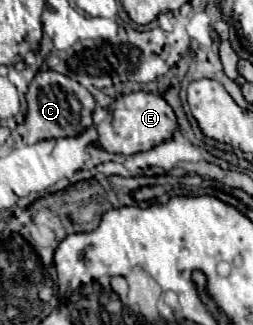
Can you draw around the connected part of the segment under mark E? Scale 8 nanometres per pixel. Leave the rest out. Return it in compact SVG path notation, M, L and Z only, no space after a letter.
M151 92L123 94L111 102L107 112L109 112L109 116L105 118L105 122L95 126L97 144L105 152L125 154L125 156L137 154L137 152L153 148L159 142L169 140L173 136L173 132L177 130L177 120L175 120L171 106L161 96L155 96Z

